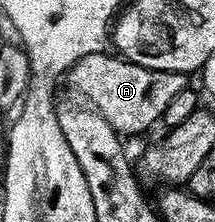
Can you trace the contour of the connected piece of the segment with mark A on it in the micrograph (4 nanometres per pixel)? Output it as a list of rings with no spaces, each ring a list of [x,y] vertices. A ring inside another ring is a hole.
[[[107,50],[97,54],[85,54],[85,58],[81,58],[71,67],[65,80],[123,138],[135,136],[138,132],[153,127],[155,123],[158,125],[169,102],[173,102],[173,98],[177,98],[177,94],[181,94],[181,90],[189,86],[188,73],[149,70]]]

